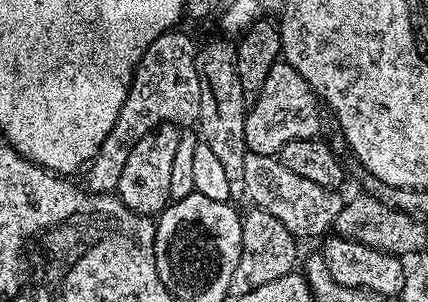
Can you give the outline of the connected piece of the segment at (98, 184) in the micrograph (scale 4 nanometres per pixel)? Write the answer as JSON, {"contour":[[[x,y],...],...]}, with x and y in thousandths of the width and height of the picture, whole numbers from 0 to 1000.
{"contour":[[[421,99],[379,106],[362,136],[343,156],[339,179],[306,248],[306,281],[297,301],[292,338],[273,377],[273,404],[264,430],[231,487],[217,533],[222,556],[220,632],[252,636],[276,626],[283,563],[292,550],[292,523],[301,497],[343,437],[369,424],[374,411],[453,414],[463,401],[463,351],[467,348],[467,275],[456,215],[460,146],[453,146]]]}

